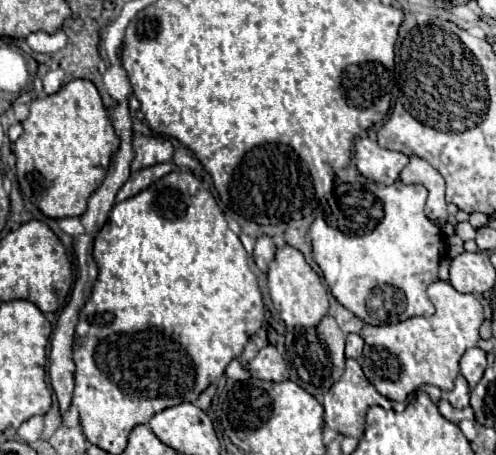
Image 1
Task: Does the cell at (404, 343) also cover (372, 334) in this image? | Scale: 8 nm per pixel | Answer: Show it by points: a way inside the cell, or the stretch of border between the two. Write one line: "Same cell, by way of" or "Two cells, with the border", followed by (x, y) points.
Same cell, by way of (388, 341)

